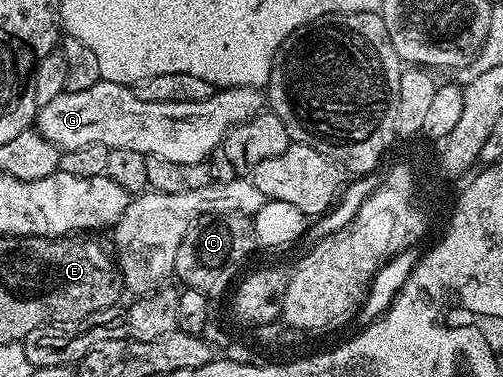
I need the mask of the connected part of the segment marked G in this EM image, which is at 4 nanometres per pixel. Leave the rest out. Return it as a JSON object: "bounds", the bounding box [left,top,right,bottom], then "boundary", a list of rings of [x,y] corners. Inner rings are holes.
{"bounds":[35,79,266,163],"boundary":[[[105,79],[90,85],[90,89],[81,91],[64,91],[54,101],[42,105],[36,112],[35,130],[46,141],[59,147],[61,152],[78,149],[82,145],[106,145],[110,149],[134,149],[145,157],[155,157],[179,163],[200,163],[208,158],[223,144],[232,128],[260,114],[266,99],[255,87],[225,87],[213,90],[210,97],[202,101],[166,101],[152,103],[146,97],[135,95],[131,86],[111,83]]]}

